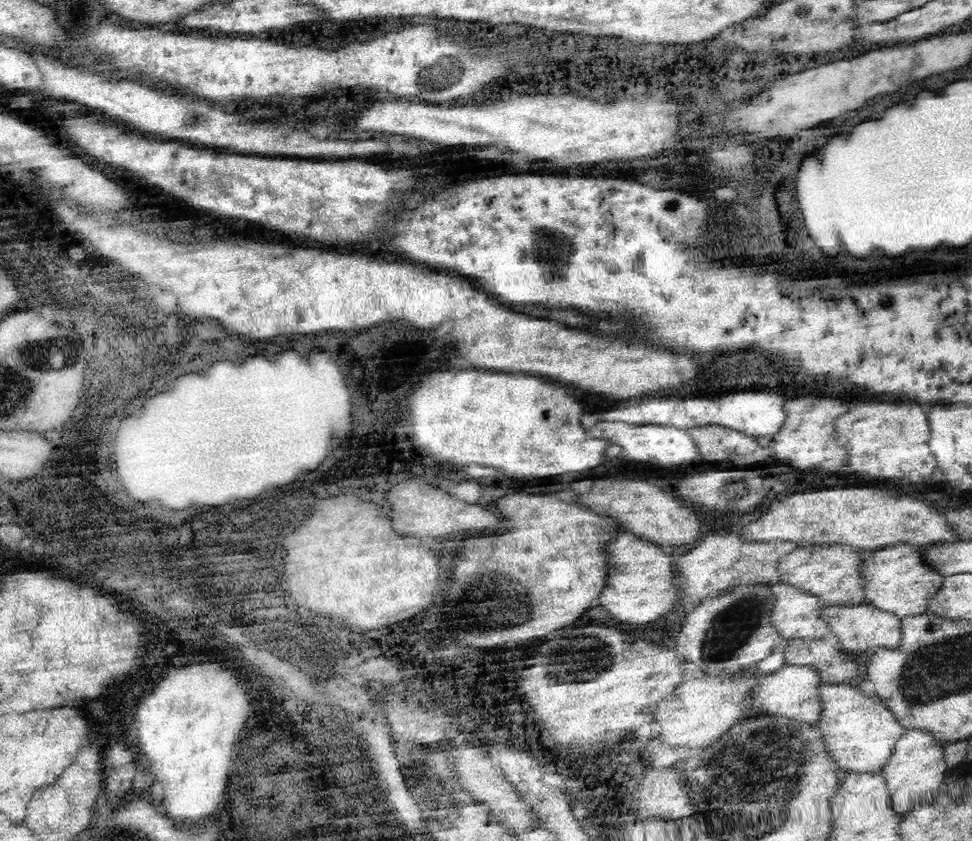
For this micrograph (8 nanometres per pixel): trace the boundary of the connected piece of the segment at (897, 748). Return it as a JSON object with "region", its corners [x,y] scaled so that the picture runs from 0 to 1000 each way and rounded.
{"region":[[[932,868],[926,880],[922,880],[918,899],[914,899],[909,913],[903,918],[903,923],[907,923],[907,927],[912,930],[916,944],[916,963],[920,966],[920,970],[930,970],[940,961],[957,956],[967,935],[973,930],[975,913],[977,911],[973,906],[973,892],[955,870]]]}

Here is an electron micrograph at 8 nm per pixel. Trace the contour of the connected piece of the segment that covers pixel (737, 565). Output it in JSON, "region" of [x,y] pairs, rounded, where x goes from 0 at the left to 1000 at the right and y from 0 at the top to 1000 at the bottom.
{"region":[[[743,633],[737,637],[722,637],[718,642],[720,647],[710,654],[710,656],[700,656],[695,666],[695,678],[698,678],[698,697],[704,718],[704,732],[698,732],[698,740],[706,740],[706,730],[714,728],[720,723],[726,713],[739,713],[753,699],[765,699],[772,694],[780,697],[796,697],[800,694],[800,666],[807,663],[809,659],[817,656],[823,652],[821,647],[815,644],[790,644],[790,647],[765,647],[759,635],[753,633]]]}

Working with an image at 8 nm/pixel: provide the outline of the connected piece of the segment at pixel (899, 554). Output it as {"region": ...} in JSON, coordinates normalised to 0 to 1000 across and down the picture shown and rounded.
{"region":[[[922,647],[918,652],[895,656],[885,668],[887,671],[881,675],[881,680],[887,694],[889,718],[895,718],[903,728],[914,728],[926,737],[951,730],[953,728],[951,718],[955,709],[959,709],[967,692],[971,690],[953,673],[953,668],[947,663],[947,652],[934,647]]]}

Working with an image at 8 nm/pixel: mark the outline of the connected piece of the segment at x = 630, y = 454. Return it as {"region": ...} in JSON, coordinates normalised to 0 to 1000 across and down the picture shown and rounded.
{"region":[[[613,502],[613,507],[609,507],[605,511],[605,518],[609,521],[619,521],[628,528],[636,528],[640,530],[638,542],[644,547],[654,547],[654,549],[673,549],[679,554],[698,554],[698,552],[706,552],[712,549],[718,540],[718,533],[714,528],[714,523],[710,521],[708,514],[695,511],[695,509],[681,509],[681,507],[663,507],[663,509],[652,509],[646,504],[636,504],[636,502]]]}

